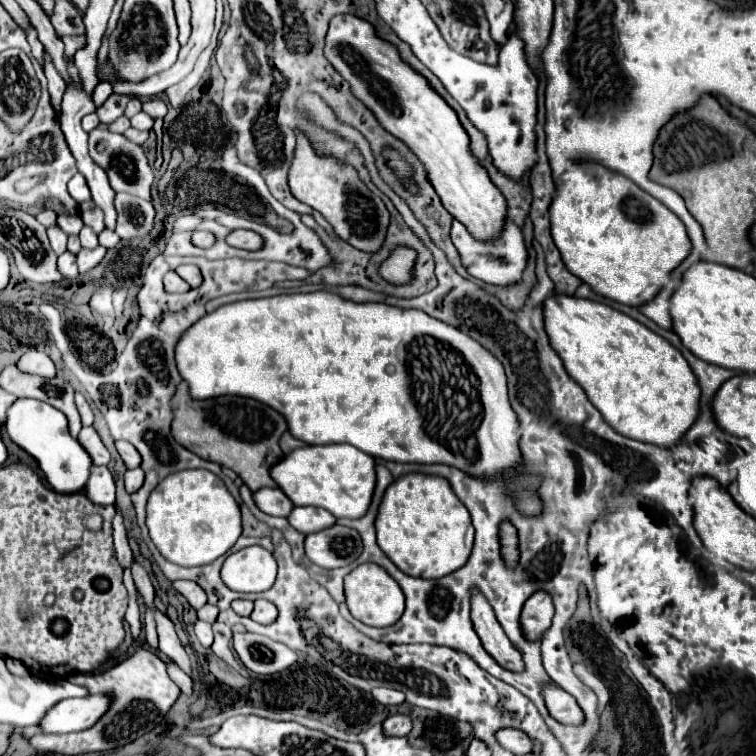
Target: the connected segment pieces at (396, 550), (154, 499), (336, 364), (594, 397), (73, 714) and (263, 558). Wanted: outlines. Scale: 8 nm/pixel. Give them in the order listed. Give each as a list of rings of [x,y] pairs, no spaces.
[[[403,474],[383,494],[375,518],[377,544],[409,576],[441,578],[461,568],[473,548],[473,526],[467,508],[443,476]]]
[[[209,470],[169,474],[147,500],[147,528],[165,560],[179,566],[203,566],[223,556],[241,536],[241,512],[223,480]]]
[[[311,292],[311,294],[287,294],[287,296],[273,296],[273,298],[259,298],[259,300],[241,300],[241,302],[233,302],[233,304],[225,304],[225,306],[219,306],[217,310],[213,310],[211,314],[205,314],[197,324],[189,326],[189,330],[185,330],[181,334],[181,340],[177,342],[177,348],[175,348],[175,360],[177,360],[177,370],[181,372],[181,378],[189,384],[189,394],[197,400],[205,400],[205,398],[217,398],[217,396],[225,396],[225,394],[237,394],[237,396],[245,396],[245,398],[255,398],[255,400],[261,400],[263,404],[269,404],[271,408],[277,408],[283,416],[285,416],[285,422],[289,424],[289,432],[293,438],[297,440],[303,440],[307,444],[337,444],[337,442],[345,442],[345,444],[351,444],[363,452],[367,452],[369,456],[375,456],[375,458],[383,458],[383,460],[393,460],[393,462],[421,462],[421,464],[449,464],[449,466],[455,466],[467,474],[473,474],[473,476],[493,476],[509,466],[515,466],[515,464],[521,464],[521,452],[519,452],[519,446],[517,446],[517,440],[519,440],[519,424],[517,424],[517,416],[509,404],[509,396],[507,396],[507,378],[505,378],[505,372],[503,372],[503,366],[499,364],[499,360],[487,352],[479,342],[471,340],[467,334],[463,334],[461,330],[441,322],[441,320],[435,320],[431,316],[427,316],[423,310],[401,310],[401,308],[393,308],[393,306],[385,306],[385,304],[357,304],[357,302],[351,302],[351,300],[345,300],[333,292]]]
[[[553,294],[545,298],[543,312],[549,344],[615,432],[665,448],[677,444],[699,414],[701,394],[677,348],[631,316],[595,300]]]
[[[107,696],[67,698],[57,702],[39,722],[43,734],[69,734],[87,730],[99,720],[109,708]]]
[[[261,546],[243,548],[227,556],[221,578],[227,588],[237,592],[265,592],[275,582],[277,562],[271,552]]]

